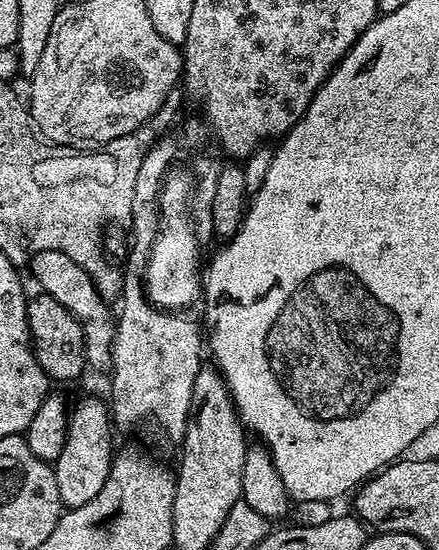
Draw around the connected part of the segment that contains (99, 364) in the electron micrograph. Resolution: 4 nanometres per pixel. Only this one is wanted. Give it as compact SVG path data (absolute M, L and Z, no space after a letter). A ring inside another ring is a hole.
M40 251L30 258L29 269L41 292L52 295L52 299L56 299L56 303L64 303L64 307L68 307L68 311L72 311L72 315L76 315L76 319L84 331L87 366L91 370L109 370L112 363L116 317L113 312L110 314L111 306L100 295L100 291L96 289L92 279L80 267L80 263L76 263L76 259L68 259L68 255L64 255L64 251Z

